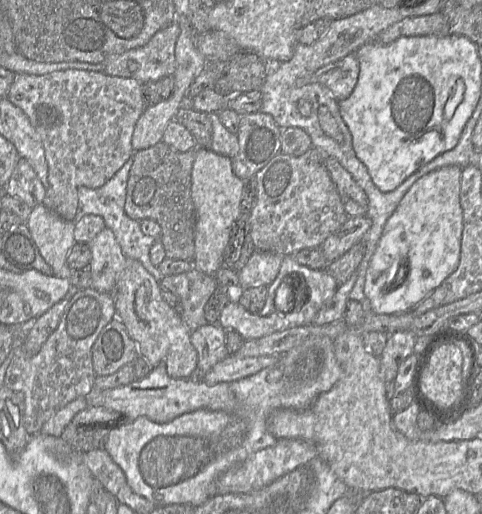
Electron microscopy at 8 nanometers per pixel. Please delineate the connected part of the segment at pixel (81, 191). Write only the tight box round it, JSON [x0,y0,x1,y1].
[77,152,164,283]

